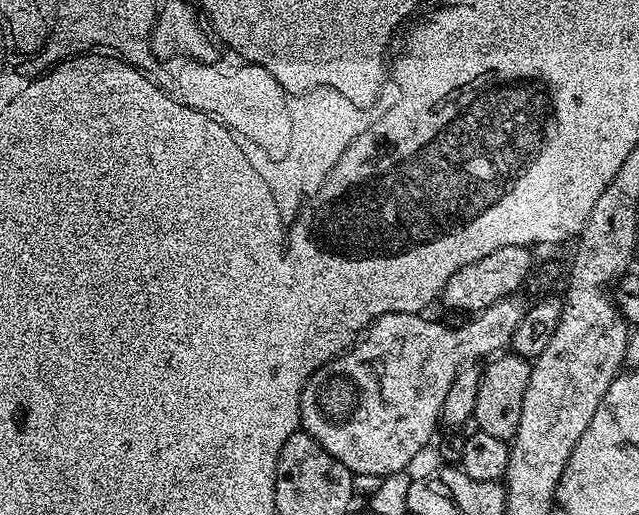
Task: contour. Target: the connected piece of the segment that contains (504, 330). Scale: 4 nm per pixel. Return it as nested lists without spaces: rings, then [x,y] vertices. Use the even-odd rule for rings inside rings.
[[[511,296],[500,300],[496,304],[492,304],[486,310],[481,311],[475,320],[467,321],[466,325],[460,328],[452,328],[445,326],[441,320],[434,322],[430,318],[422,318],[421,313],[416,314],[381,314],[379,318],[371,323],[368,330],[365,331],[355,341],[354,345],[344,354],[337,355],[330,359],[325,366],[320,367],[311,378],[306,381],[306,386],[302,389],[302,400],[300,402],[300,423],[301,429],[307,434],[312,435],[316,441],[323,446],[332,456],[336,456],[336,460],[340,460],[340,464],[344,464],[355,475],[360,473],[368,473],[373,476],[382,478],[389,474],[400,473],[407,469],[409,462],[425,448],[430,442],[430,437],[434,434],[434,429],[440,426],[442,417],[442,405],[444,404],[444,395],[448,392],[448,387],[452,385],[452,380],[456,380],[458,370],[467,360],[482,360],[487,356],[497,355],[499,352],[505,351],[510,344],[510,338],[514,335],[516,324],[520,324],[520,320],[524,320],[528,309],[527,303],[522,303],[518,296]]]

